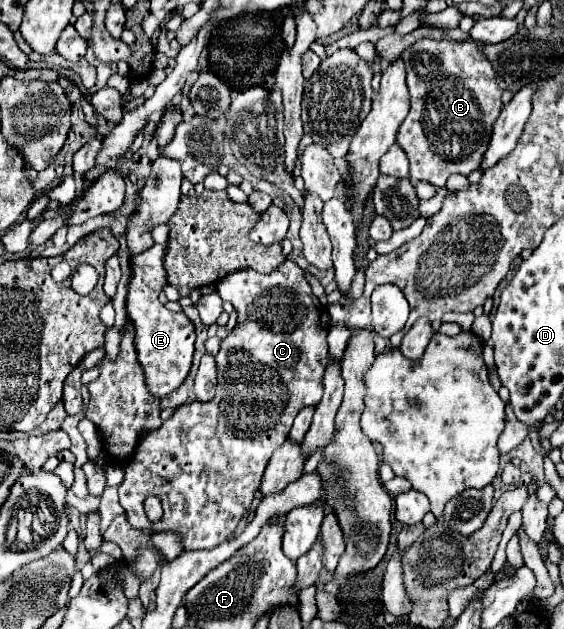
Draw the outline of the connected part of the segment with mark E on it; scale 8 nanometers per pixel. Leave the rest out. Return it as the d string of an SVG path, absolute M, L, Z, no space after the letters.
M157 243L145 249L143 253L133 255L131 259L133 273L131 273L131 283L127 291L127 313L135 333L137 361L143 369L145 385L149 393L159 399L173 393L189 375L193 343L195 343L195 327L185 317L185 313L167 311L163 303L157 299L163 285L167 283L163 255L165 255L165 245L157 245Z

